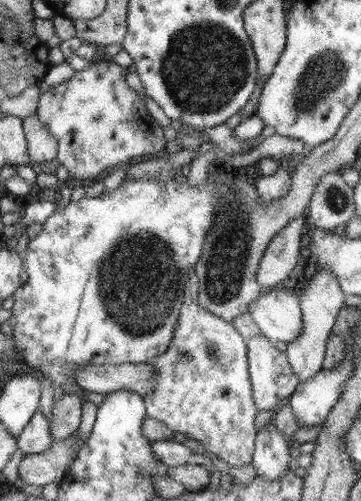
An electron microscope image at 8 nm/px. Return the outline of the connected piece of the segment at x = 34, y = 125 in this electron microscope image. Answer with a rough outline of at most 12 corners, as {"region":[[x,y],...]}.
{"region":[[37,113],[21,120],[29,157],[53,161],[58,143]]}

